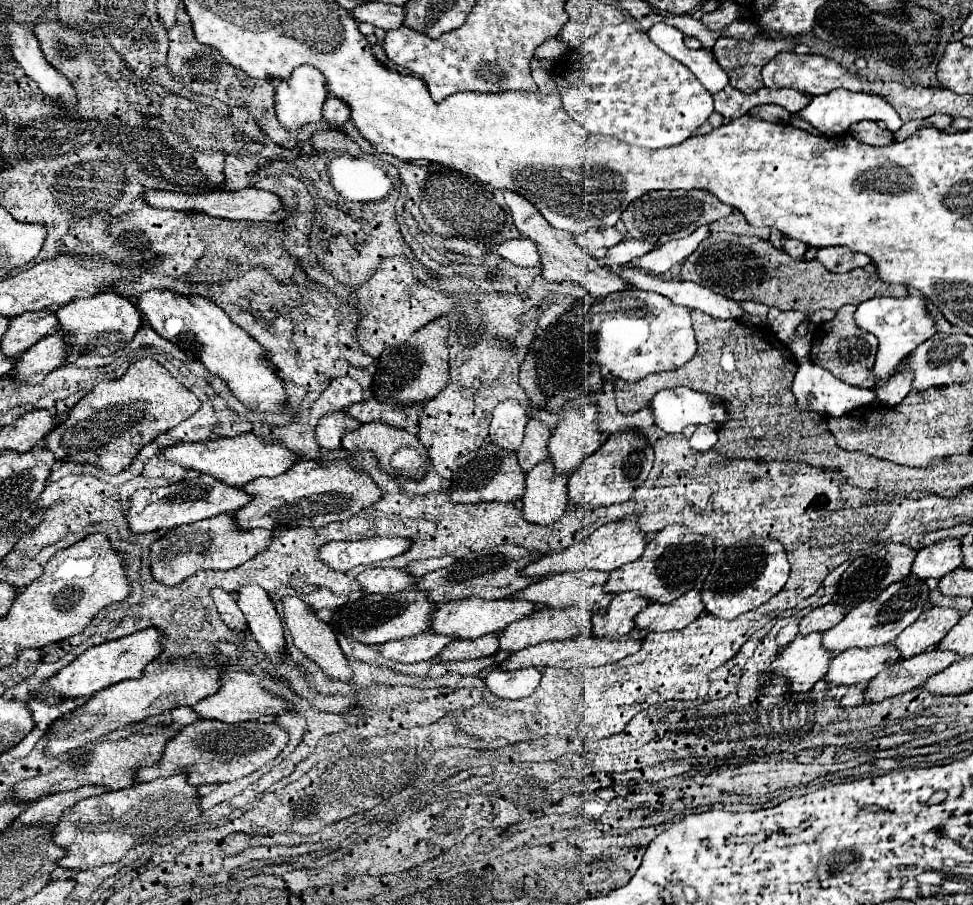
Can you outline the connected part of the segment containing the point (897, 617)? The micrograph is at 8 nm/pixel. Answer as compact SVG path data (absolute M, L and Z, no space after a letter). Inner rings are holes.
M910 573L908 577L892 583L888 589L884 589L876 599L862 601L856 605L838 625L828 629L824 633L824 647L828 647L834 653L852 649L852 647L876 647L892 643L908 625L912 625L924 609L930 607L928 601L928 585L924 579Z

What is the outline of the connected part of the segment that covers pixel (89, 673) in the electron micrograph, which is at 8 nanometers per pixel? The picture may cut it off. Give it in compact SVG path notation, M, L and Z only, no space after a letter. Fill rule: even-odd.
M148 627L132 635L126 635L122 639L94 645L84 655L76 657L70 665L66 665L60 673L56 673L52 679L44 681L40 693L42 695L64 695L64 697L92 697L94 693L114 683L120 683L126 679L140 679L144 667L162 653L160 641L162 641L162 631L156 627Z

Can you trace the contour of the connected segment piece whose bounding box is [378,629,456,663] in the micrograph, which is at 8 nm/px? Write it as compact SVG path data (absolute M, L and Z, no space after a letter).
M428 629L414 637L406 637L400 641L388 641L380 645L378 649L382 657L386 659L394 659L402 663L416 663L416 661L434 659L454 639L456 635L442 635L442 633L436 633L434 629Z

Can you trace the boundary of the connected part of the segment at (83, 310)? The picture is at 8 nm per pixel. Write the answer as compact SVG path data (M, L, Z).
M108 291L108 295L96 295L96 299L76 299L76 303L60 307L56 315L60 329L68 331L68 343L74 343L72 353L82 355L112 355L124 349L132 341L136 331L144 325L140 311L114 291Z

